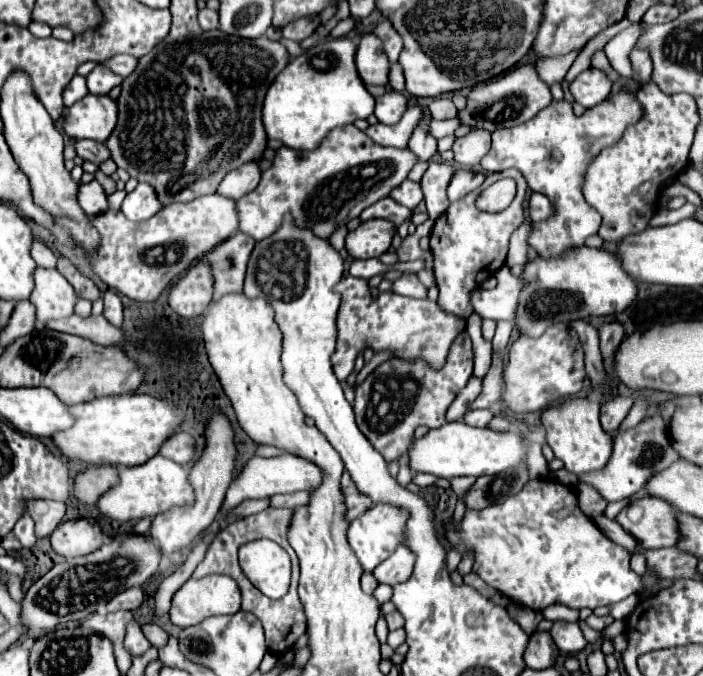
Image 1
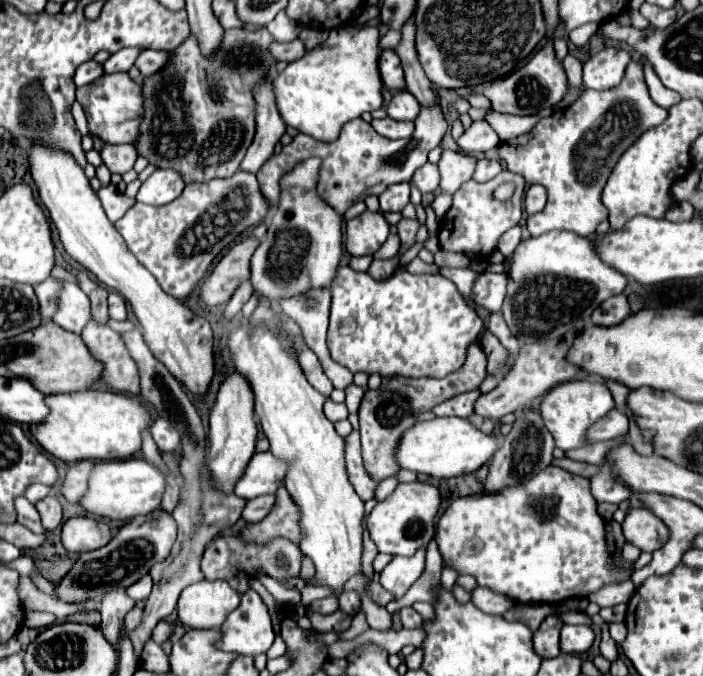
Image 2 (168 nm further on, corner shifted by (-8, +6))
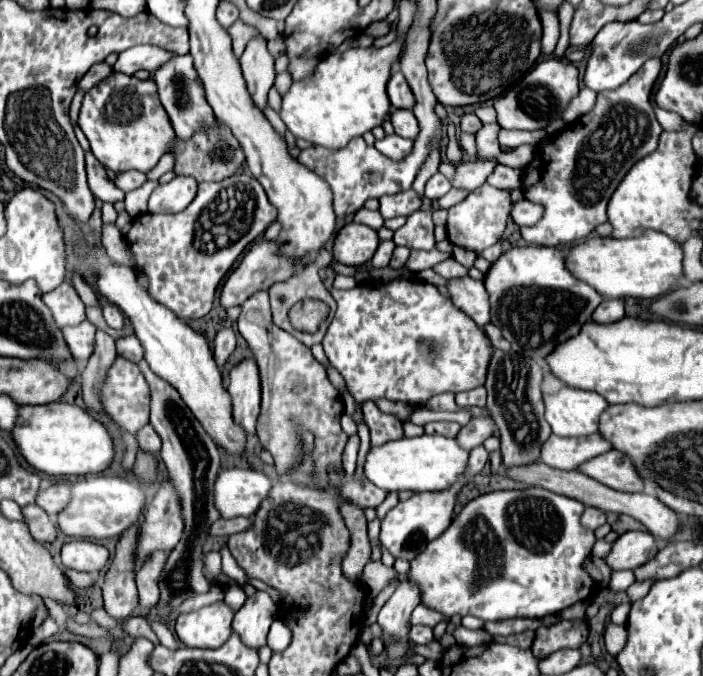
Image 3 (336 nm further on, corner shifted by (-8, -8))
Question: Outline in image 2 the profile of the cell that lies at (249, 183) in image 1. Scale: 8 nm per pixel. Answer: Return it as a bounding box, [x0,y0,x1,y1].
[240,74,286,174]

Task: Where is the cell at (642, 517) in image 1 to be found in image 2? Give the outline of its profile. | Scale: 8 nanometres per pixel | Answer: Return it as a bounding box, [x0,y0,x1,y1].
[622,508,668,552]

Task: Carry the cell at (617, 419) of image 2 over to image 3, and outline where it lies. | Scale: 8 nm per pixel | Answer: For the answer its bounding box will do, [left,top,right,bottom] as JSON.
[540,432,612,470]

